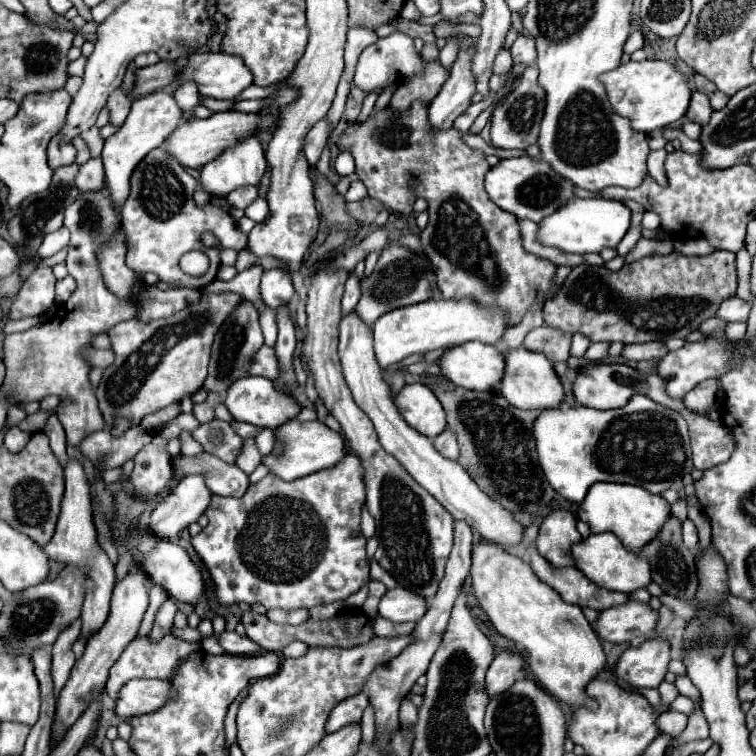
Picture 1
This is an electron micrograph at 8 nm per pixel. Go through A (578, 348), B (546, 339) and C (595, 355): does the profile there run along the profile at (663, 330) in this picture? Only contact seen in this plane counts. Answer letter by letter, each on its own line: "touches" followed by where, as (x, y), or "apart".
A: touches (583, 335)
B: touches (558, 328)
C: touches (600, 342)

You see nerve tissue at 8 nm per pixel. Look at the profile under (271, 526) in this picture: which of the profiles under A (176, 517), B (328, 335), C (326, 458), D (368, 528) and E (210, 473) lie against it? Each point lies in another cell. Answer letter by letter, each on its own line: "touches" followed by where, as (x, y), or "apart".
A: touches (209, 505)
B: touches (363, 474)
C: touches (309, 473)
D: touches (361, 529)
E: touches (233, 496)

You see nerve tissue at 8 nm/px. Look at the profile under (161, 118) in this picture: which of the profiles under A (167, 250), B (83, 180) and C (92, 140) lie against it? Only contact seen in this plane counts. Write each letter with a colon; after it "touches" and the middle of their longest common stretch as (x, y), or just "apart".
A: touches (130, 180)
B: touches (103, 171)
C: touches (102, 148)

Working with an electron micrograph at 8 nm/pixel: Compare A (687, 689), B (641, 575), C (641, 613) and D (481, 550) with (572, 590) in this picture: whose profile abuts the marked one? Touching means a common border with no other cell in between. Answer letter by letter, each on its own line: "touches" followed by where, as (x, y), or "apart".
A: apart
B: touches (598, 584)
C: touches (615, 605)
D: touches (550, 586)

